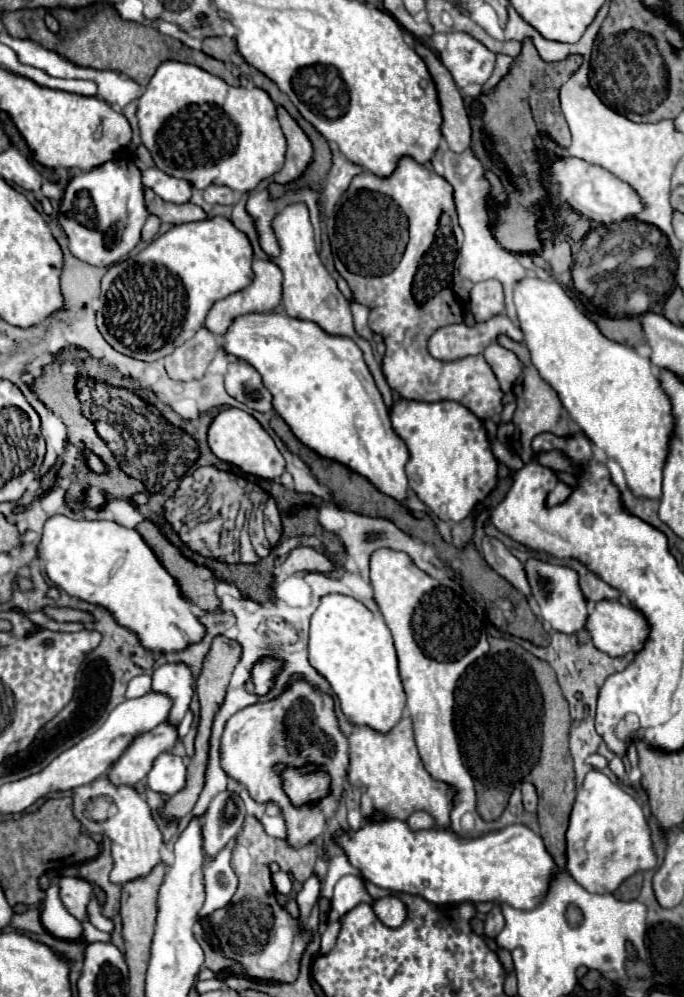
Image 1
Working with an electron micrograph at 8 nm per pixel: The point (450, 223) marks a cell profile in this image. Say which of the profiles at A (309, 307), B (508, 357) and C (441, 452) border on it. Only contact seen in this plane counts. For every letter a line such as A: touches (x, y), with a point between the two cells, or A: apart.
A: touches (386, 380)
B: touches (489, 366)
C: touches (445, 399)

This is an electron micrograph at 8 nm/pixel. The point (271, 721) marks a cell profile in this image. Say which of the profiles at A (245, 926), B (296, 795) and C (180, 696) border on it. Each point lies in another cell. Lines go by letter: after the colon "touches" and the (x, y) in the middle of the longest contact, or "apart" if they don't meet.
A: touches (297, 847)
B: touches (303, 767)
C: apart

